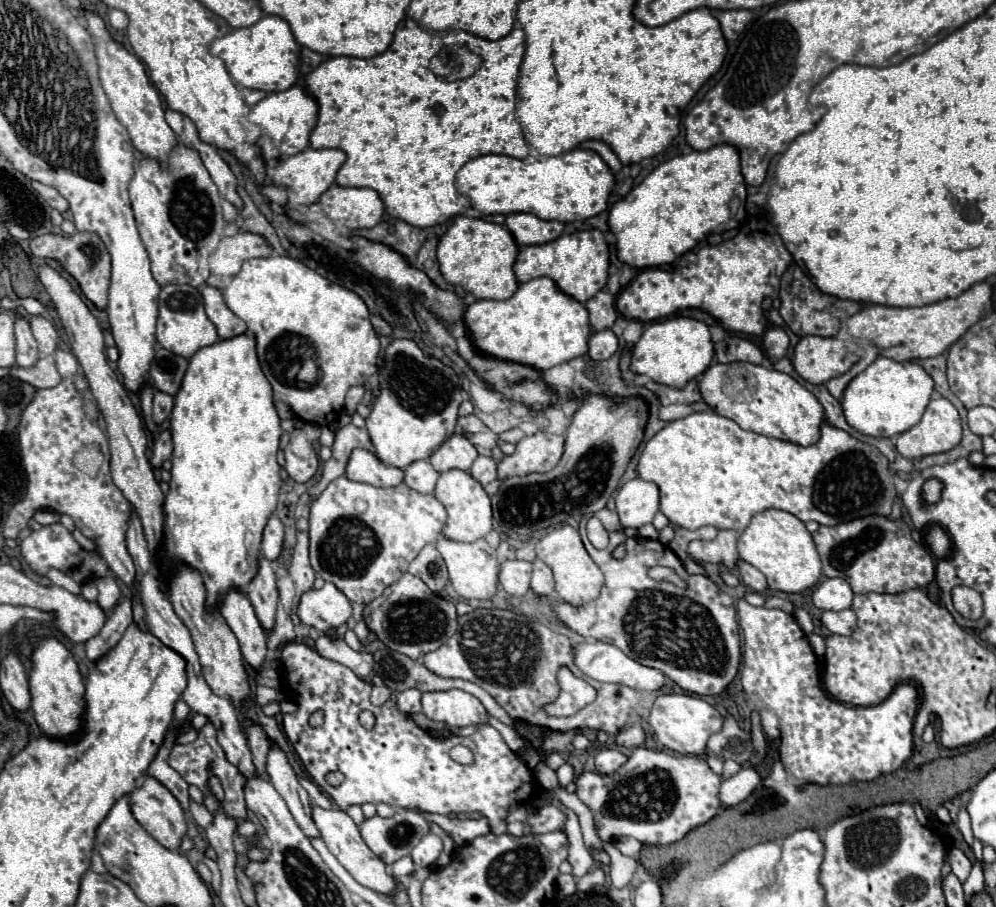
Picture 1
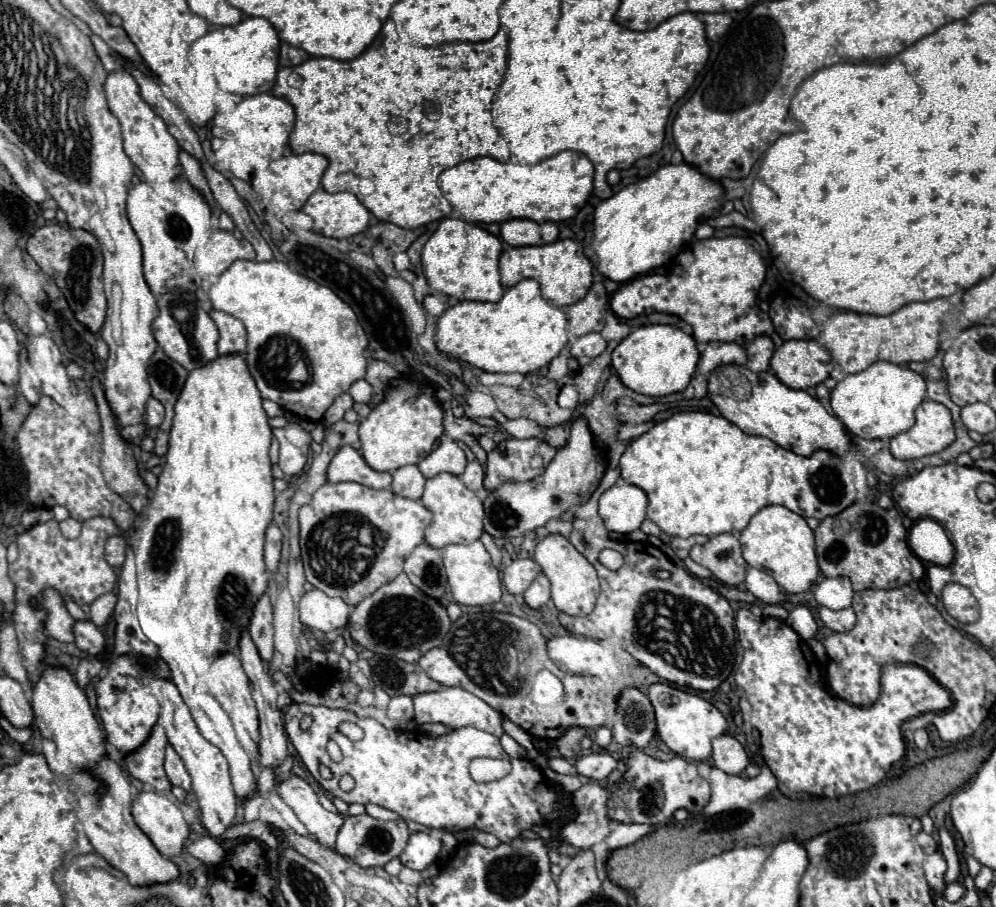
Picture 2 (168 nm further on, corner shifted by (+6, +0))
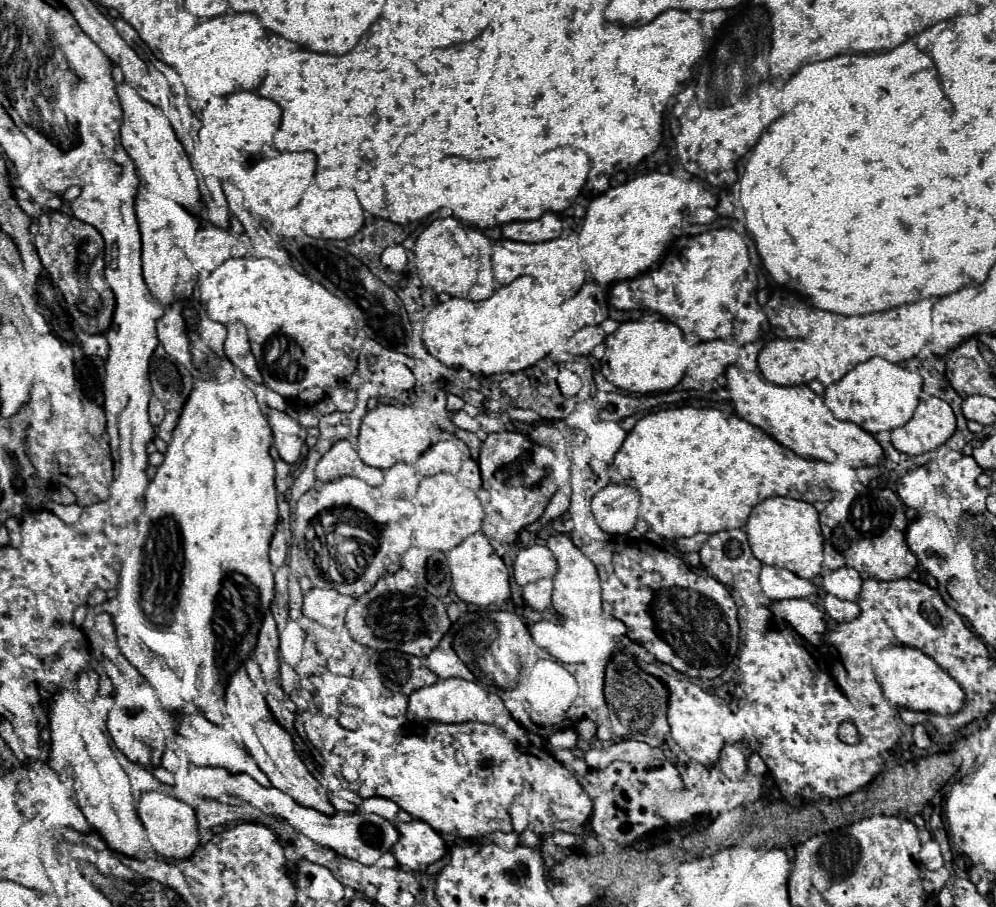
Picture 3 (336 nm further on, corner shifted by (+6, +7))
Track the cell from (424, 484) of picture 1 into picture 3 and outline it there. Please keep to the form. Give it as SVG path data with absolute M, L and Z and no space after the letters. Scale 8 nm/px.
M396 462L384 472L384 482L378 488L388 498L396 498L396 496L414 498L418 484L420 484L420 476L416 474L414 466L406 462Z

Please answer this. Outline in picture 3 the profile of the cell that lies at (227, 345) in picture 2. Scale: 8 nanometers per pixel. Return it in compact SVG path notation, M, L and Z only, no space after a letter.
M242 322L228 324L228 338L224 342L224 354L244 376L252 378L254 382L260 382L260 372L250 352L250 338Z

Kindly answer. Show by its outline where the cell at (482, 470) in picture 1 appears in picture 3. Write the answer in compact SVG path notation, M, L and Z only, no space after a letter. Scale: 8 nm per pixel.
M466 458L462 462L462 468L456 472L456 478L464 482L468 488L480 488L482 486L482 476L480 476L480 466L474 458Z

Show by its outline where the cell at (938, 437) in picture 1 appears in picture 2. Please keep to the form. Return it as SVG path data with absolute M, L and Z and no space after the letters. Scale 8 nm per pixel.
M926 399L916 409L914 427L892 437L890 451L896 459L920 459L946 449L955 438L948 407Z

